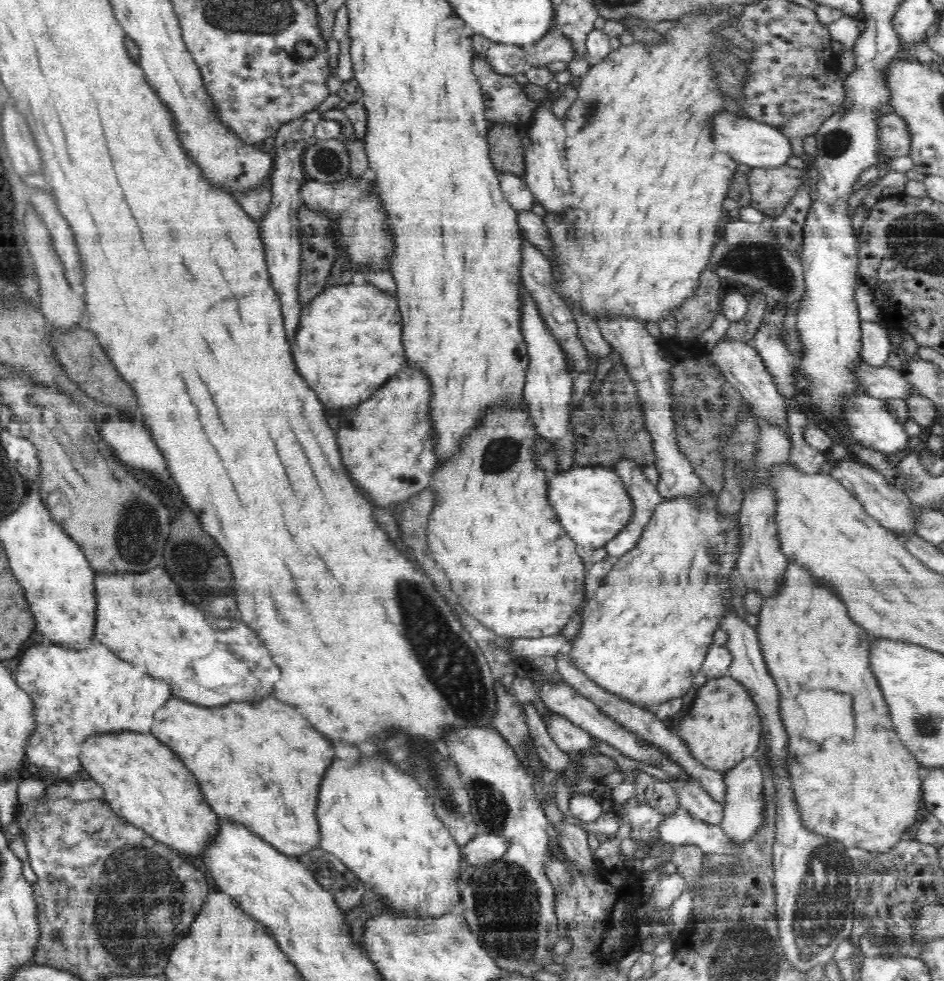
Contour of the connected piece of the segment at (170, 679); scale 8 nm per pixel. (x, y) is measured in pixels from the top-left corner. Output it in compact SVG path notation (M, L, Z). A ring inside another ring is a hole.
M162 566L143 573L106 573L97 570L94 588L94 638L122 656L122 660L146 664L146 668L150 668L150 674L170 684L172 694L182 696L182 700L194 700L194 704L258 700L258 696L266 696L266 692L272 692L274 684L280 680L280 668L272 662L272 656L268 654L264 642L250 626L231 618L214 615L210 618L202 614L202 608L192 606L191 601L182 598L173 577Z

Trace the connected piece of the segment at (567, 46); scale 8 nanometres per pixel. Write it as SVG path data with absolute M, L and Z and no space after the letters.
M558 30L549 33L538 40L536 44L524 46L529 67L546 67L552 62L569 63L575 58L571 42Z

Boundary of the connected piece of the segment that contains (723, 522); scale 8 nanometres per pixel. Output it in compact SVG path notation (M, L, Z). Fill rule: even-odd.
M706 494L704 506L698 506L698 508L692 504L690 498L682 498L680 495L660 501L655 508L654 514L649 518L648 524L643 528L642 536L638 540L636 547L614 560L615 565L612 570L601 582L594 597L588 600L584 608L584 622L582 623L580 634L577 636L576 642L572 643L571 648L568 650L568 655L574 661L574 665L598 686L608 689L608 691L622 700L626 700L637 707L657 707L662 702L684 696L692 688L694 677L701 671L706 653L713 646L713 632L721 626L722 616L724 616L726 606L728 606L728 602L732 598L730 590L726 588L726 582L728 582L732 570L736 568L736 562L738 562L741 555L741 545L740 530L736 530L734 522L732 522L732 530L730 530L730 518L720 514L712 494Z

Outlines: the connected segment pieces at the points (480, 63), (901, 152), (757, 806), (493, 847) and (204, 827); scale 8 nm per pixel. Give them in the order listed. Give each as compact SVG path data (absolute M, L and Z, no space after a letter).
M481 56L473 57L472 71L483 92L489 126L520 127L532 121L538 103L530 102L513 76L494 72L488 60Z
M885 111L880 118L880 143L882 156L887 162L906 156L910 152L910 129L905 117Z
M756 755L740 762L723 774L723 783L726 784L726 797L723 806L723 818L719 824L723 834L742 849L746 840L750 840L758 830L764 827L766 801L764 801L764 772L762 764L756 761Z
M480 833L462 846L460 854L470 866L484 864L489 860L502 858L510 846L508 839L494 833Z
M133 730L90 734L80 742L80 764L86 777L104 788L104 800L122 819L146 831L146 834L158 842L177 849L179 853L186 853L194 857L194 860L201 860L201 852L219 828L220 818L207 804L193 773L157 736L151 732L141 733Z

